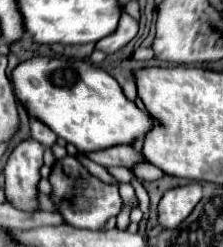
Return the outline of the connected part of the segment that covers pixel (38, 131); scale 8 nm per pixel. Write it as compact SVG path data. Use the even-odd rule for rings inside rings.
M29 117L29 125L31 125L33 139L37 139L39 143L43 143L45 147L49 147L49 145L55 143L55 133L47 125L41 125L41 121L37 121L35 117Z

